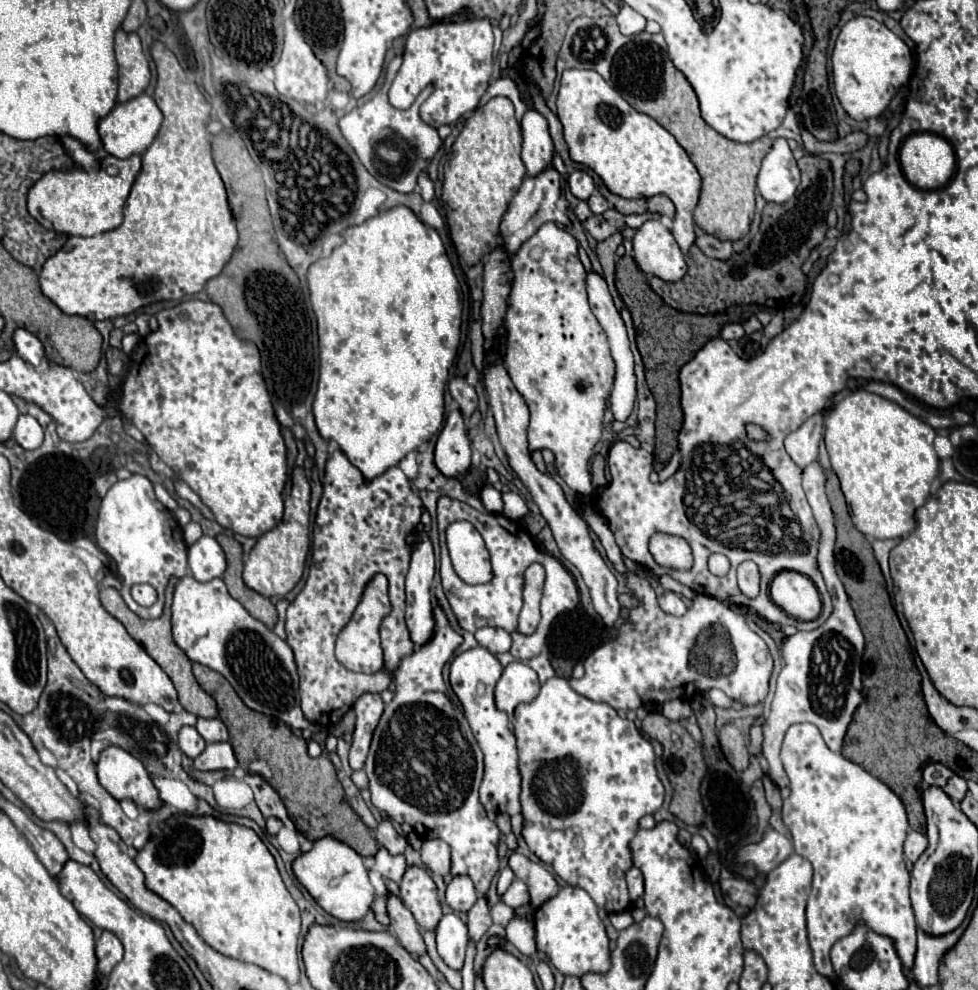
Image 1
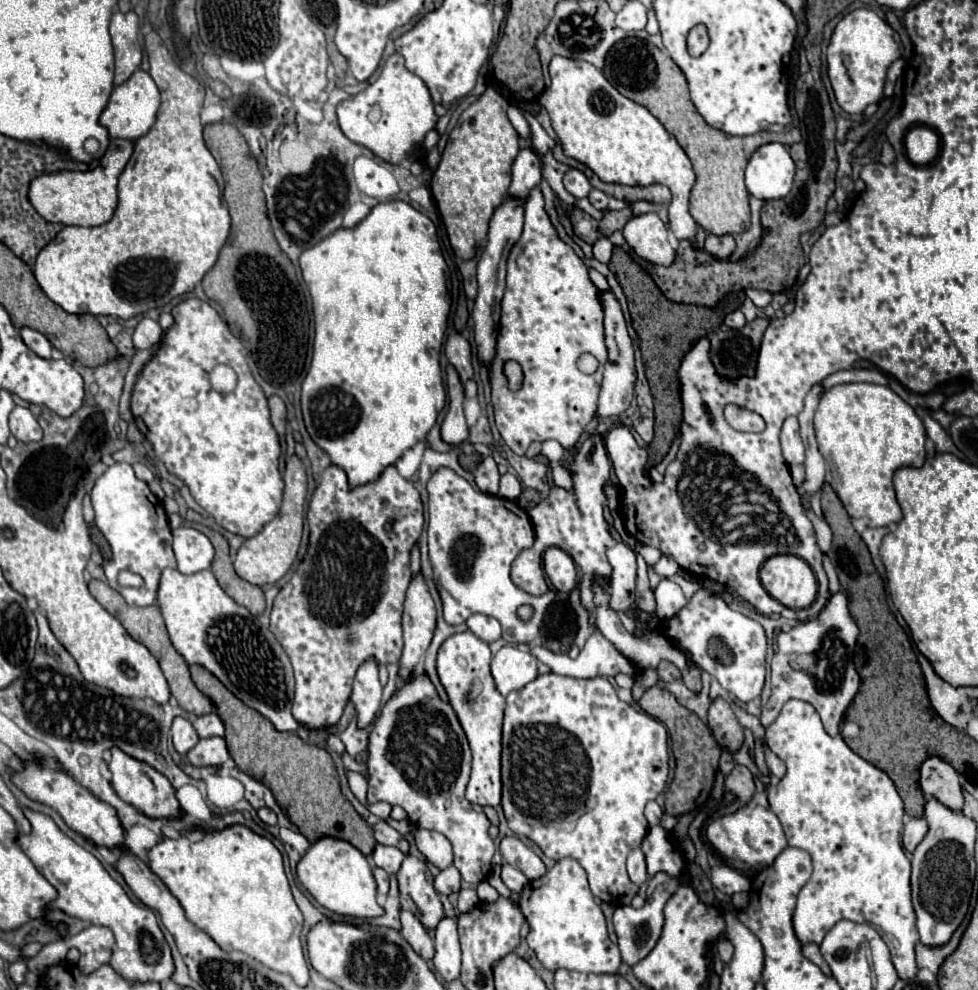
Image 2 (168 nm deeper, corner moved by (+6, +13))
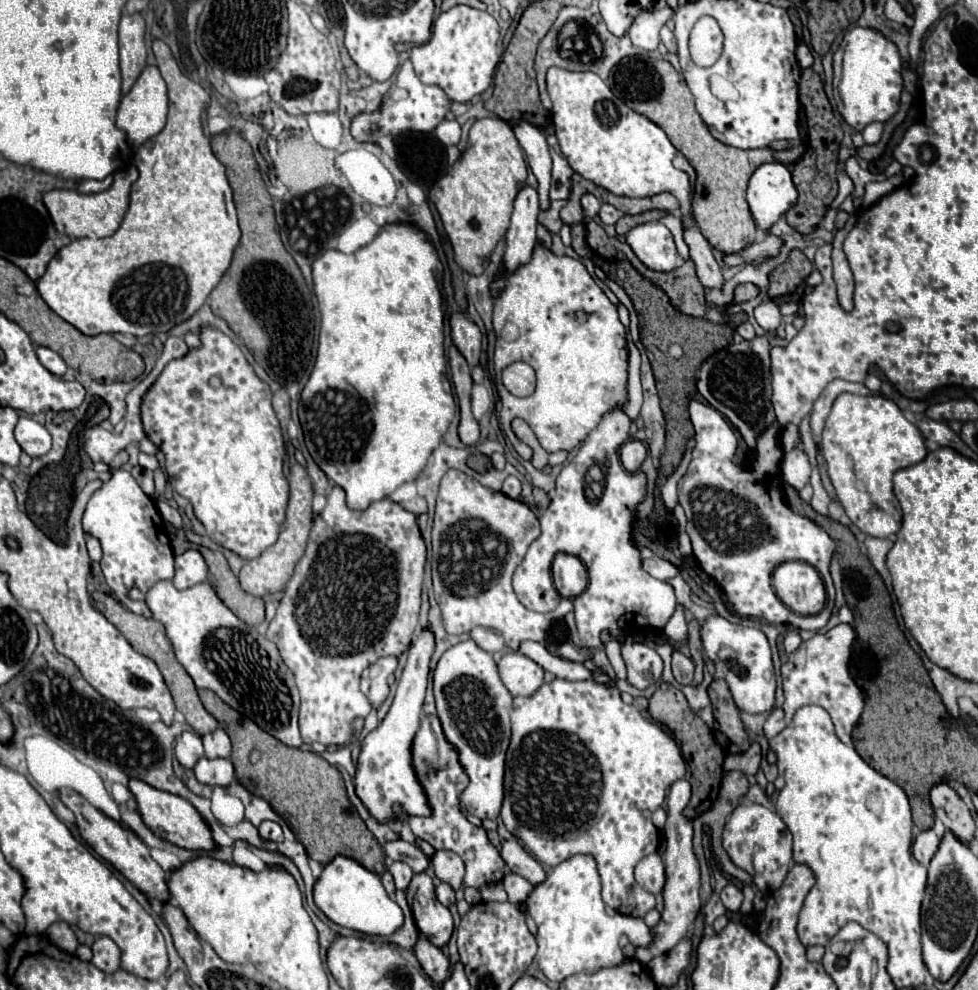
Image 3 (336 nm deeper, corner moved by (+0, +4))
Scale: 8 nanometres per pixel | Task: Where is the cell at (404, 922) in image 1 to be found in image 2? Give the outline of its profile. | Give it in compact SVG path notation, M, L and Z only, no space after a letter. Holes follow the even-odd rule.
M401 911L401 925L403 925L401 935L415 949L415 953L419 953L425 961L433 959L435 955L433 939L429 937L427 929L419 923L419 919L411 911Z

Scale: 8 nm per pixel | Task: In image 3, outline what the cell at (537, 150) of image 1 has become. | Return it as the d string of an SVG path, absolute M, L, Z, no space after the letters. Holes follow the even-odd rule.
M525 186L519 190L513 202L511 226L507 230L507 250L503 256L503 268L507 274L521 264L529 262L533 246L535 246L535 226L539 214L539 196L533 186Z

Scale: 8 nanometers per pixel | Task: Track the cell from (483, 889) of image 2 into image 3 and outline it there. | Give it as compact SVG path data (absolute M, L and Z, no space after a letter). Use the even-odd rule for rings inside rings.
M501 882L483 886L481 888L481 896L483 896L485 902L505 902L507 900L507 892L503 890L503 884Z

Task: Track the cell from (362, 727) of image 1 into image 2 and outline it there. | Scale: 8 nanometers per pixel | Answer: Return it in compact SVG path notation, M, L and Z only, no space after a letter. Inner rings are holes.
M367 659L355 675L355 683L353 683L353 693L351 693L351 701L355 703L357 709L357 719L359 719L359 727L369 727L379 705L381 705L381 683L377 677L377 661L375 659Z

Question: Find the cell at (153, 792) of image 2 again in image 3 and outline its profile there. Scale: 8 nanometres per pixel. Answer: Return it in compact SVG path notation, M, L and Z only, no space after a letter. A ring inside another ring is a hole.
M131 778L129 780L129 790L137 800L137 810L143 818L143 822L153 830L153 834L157 834L159 838L173 842L175 846L181 848L189 848L189 850L211 850L215 846L215 840L211 838L209 826L205 824L205 820L201 818L201 814L193 808L191 802L187 802L185 798L153 788L151 784Z

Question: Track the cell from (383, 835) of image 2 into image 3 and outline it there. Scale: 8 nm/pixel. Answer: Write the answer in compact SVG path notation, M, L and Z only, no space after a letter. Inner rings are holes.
M393 840L383 846L385 856L391 860L401 860L413 868L413 872L425 872L429 866L429 860L425 860L425 854L421 852L419 846L409 844L405 840Z

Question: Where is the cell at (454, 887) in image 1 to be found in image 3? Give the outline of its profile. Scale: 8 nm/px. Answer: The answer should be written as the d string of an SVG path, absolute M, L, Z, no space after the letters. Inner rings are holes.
M439 884L435 888L435 894L437 894L437 898L439 898L441 904L445 904L445 906L455 904L455 890L449 884Z

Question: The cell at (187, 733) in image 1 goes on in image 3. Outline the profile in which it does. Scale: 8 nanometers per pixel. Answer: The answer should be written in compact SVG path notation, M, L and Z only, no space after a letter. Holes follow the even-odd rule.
M183 732L177 738L175 756L183 768L193 768L203 754L205 752L203 752L203 744L201 744L201 736L197 732Z

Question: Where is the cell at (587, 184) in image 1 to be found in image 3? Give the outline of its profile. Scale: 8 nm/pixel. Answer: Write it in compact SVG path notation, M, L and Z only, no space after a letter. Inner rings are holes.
M583 194L583 198L581 198L581 206L583 206L583 214L585 214L585 218L591 220L591 218L599 212L601 202L599 202L593 194Z

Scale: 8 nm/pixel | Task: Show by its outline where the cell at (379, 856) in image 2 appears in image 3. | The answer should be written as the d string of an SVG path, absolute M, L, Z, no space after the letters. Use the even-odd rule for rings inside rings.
M393 862L387 870L393 874L395 886L405 892L407 886L409 886L409 882L411 882L411 878L413 878L413 870L405 862Z

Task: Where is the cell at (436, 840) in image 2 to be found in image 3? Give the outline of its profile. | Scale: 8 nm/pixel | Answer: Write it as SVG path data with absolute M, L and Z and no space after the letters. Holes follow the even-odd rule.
M435 850L435 854L431 856L431 862L435 868L435 876L441 882L451 884L455 890L463 884L465 864L457 854L453 854L451 850Z

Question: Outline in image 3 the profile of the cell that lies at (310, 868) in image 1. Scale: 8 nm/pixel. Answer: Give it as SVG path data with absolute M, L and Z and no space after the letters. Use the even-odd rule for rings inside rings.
M335 856L329 864L323 866L323 872L313 886L313 898L317 908L329 920L363 934L389 936L403 924L403 912L397 902L387 896L379 876L347 856Z

